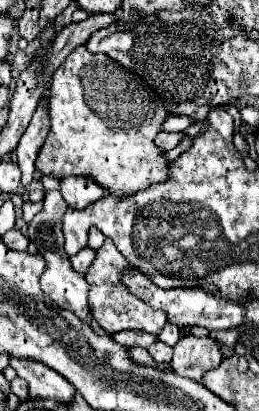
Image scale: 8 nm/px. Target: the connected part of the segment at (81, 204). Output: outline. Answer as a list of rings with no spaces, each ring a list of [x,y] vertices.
[[[88,176],[62,178],[60,192],[62,192],[64,200],[68,202],[68,206],[76,208],[76,210],[90,206],[92,202],[100,200],[106,194],[106,190],[98,182],[92,182],[92,178],[88,178]]]

